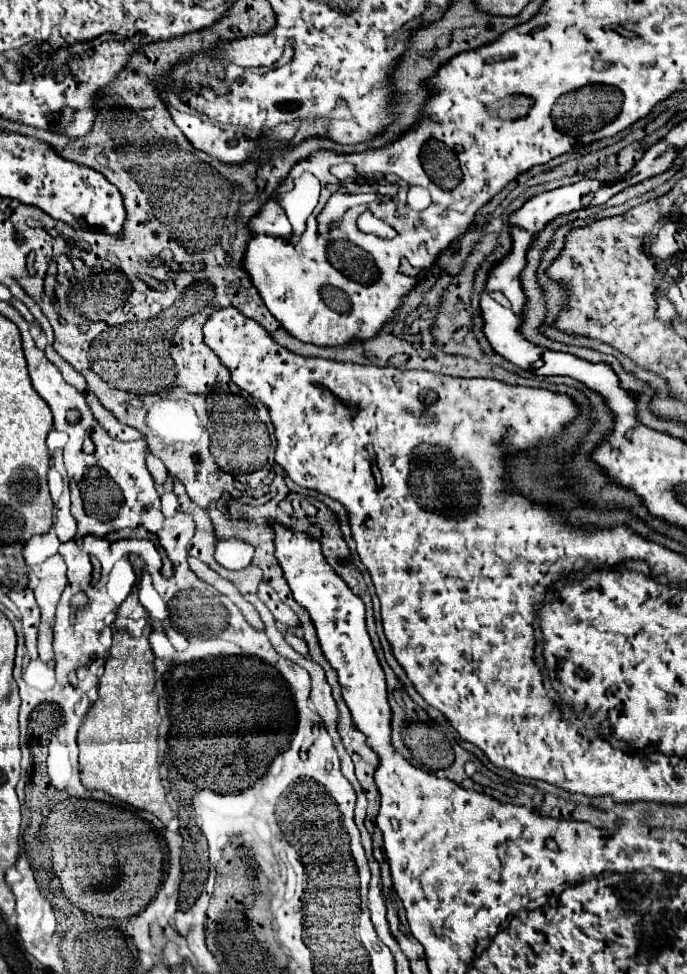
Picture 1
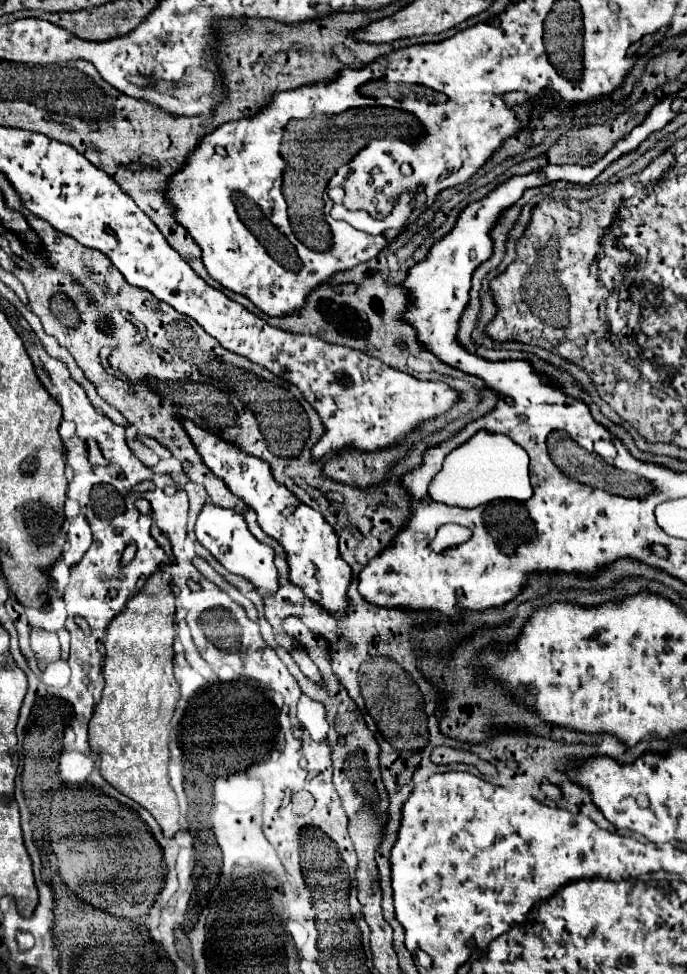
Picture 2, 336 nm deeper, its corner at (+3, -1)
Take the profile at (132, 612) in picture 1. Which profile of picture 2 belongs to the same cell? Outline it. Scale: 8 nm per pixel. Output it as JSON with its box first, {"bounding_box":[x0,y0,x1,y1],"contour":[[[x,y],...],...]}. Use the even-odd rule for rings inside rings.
{"bounding_box":[88,574,180,838],"contour":[[[152,574],[144,588],[110,622],[106,630],[104,692],[88,724],[88,744],[100,758],[100,774],[118,792],[144,806],[170,838],[178,832],[178,802],[168,782],[168,734],[174,706],[180,698],[172,674],[174,594],[162,574]]]}

